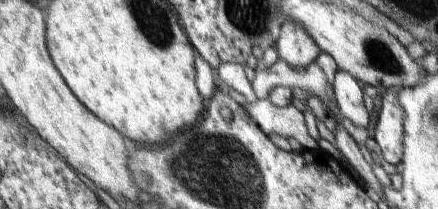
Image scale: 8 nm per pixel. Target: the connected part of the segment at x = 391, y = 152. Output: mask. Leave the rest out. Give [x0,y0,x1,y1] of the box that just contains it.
[370,89,404,165]

